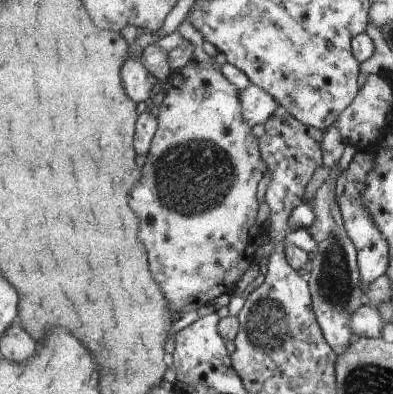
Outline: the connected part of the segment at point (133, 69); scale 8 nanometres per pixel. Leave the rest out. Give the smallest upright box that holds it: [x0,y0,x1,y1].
[122,55,160,103]

